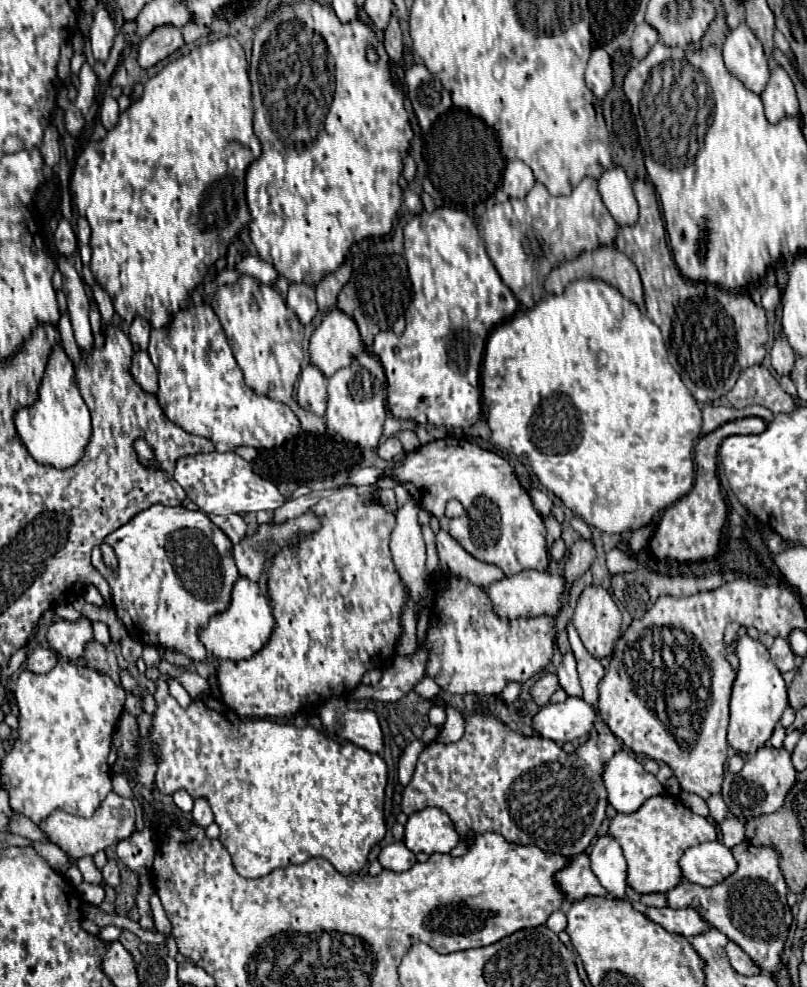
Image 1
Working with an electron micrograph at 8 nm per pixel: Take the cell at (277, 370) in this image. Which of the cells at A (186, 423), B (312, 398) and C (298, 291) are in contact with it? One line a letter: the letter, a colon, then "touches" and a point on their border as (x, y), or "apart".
A: touches (238, 363)
B: touches (296, 382)
C: touches (293, 311)

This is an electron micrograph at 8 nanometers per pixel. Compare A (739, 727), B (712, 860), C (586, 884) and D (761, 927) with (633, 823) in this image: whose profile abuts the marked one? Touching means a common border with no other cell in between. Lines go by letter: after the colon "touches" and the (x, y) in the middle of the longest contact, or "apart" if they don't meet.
A: apart
B: touches (686, 850)
C: apart
D: touches (675, 886)

